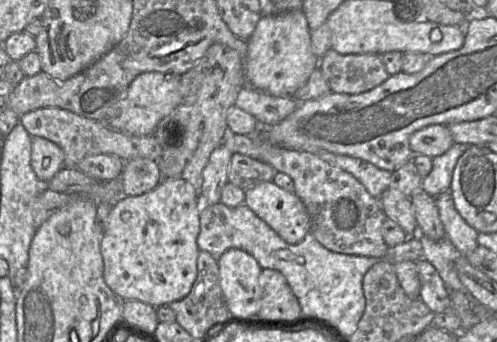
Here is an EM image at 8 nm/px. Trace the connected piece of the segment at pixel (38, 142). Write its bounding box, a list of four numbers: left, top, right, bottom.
[31,137,64,184]

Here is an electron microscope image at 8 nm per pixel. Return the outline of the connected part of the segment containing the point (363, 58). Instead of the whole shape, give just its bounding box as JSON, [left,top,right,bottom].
[319,49,390,94]

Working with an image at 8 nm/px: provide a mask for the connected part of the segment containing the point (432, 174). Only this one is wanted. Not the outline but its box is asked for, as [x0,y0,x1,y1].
[421,143,471,197]

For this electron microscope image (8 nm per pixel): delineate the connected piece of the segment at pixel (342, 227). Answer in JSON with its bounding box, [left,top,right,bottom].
[222,133,389,258]

